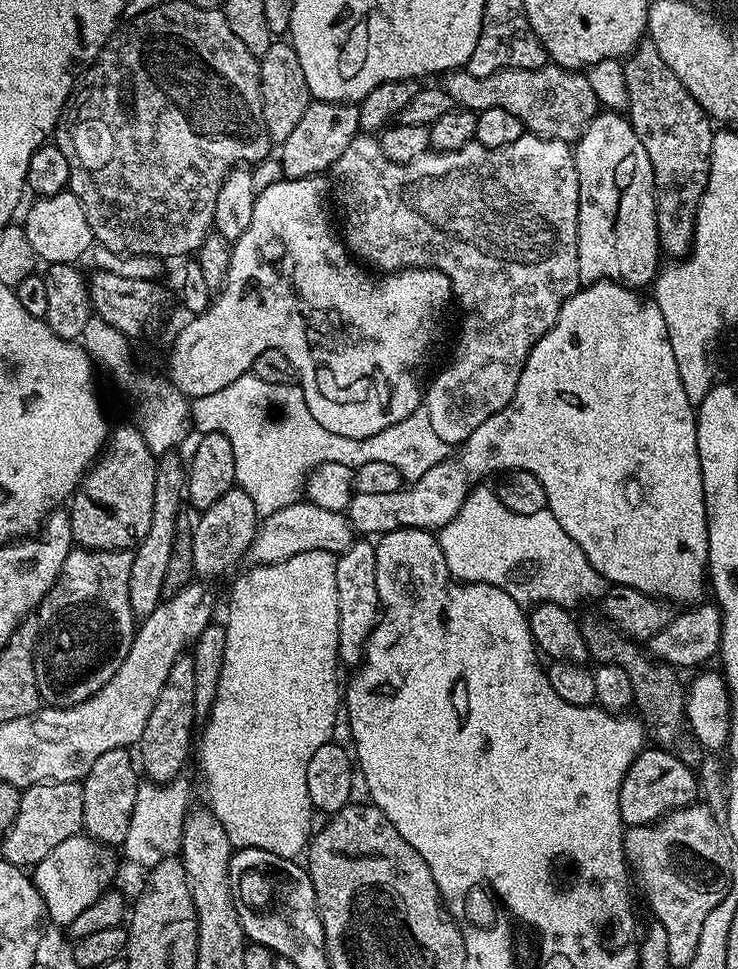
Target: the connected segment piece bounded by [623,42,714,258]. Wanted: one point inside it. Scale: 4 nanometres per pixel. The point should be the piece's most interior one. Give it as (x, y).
(677, 133)

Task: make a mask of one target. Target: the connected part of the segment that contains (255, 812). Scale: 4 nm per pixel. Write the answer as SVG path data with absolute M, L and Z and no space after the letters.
M310 550L302 554L294 554L289 560L283 560L277 564L258 564L249 567L249 572L244 572L232 584L232 593L228 596L228 620L224 624L226 630L226 658L222 658L222 678L218 678L218 694L214 698L214 706L210 710L210 714L203 721L204 733L198 736L198 752L200 748L200 768L204 771L204 784L208 787L208 804L207 807L216 815L218 822L222 822L222 830L226 830L226 834L230 838L233 846L251 846L261 848L262 850L270 850L270 854L278 854L287 860L299 857L307 849L310 843L310 837L313 835L312 816L314 817L314 809L310 802L310 790L306 790L306 766L310 766L310 758L314 758L314 750L318 750L318 746L329 743L333 739L332 731L336 728L336 715L342 712L342 688L336 685L336 668L338 669L338 589L337 579L335 578L335 566L337 557L326 550Z

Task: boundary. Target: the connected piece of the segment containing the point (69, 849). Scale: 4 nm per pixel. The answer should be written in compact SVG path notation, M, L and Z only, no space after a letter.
M86 834L71 836L54 846L42 862L32 870L33 884L43 899L45 913L60 928L66 928L74 918L89 908L109 889L114 874L114 862L103 847Z

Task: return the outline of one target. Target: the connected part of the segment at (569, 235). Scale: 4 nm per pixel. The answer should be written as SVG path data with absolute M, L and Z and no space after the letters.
M361 134L354 138L354 142L350 142L348 149L342 153L342 158L338 158L338 162L332 165L330 176L334 181L334 204L336 196L336 204L344 215L342 239L357 261L384 274L398 272L401 268L436 268L446 274L446 278L450 278L452 295L458 304L460 300L460 308L464 311L464 321L460 324L460 345L456 348L460 357L453 364L446 365L433 378L429 388L427 385L422 396L422 407L426 414L430 414L430 423L434 425L438 438L442 438L442 442L449 446L459 446L466 438L470 438L470 434L474 434L474 430L478 430L478 426L482 426L482 422L486 422L486 418L498 414L498 410L502 410L510 402L510 398L514 398L518 390L518 378L530 350L536 345L538 338L542 338L552 329L564 303L582 287L578 270L578 170L573 145L561 140L547 140L541 136L526 134L518 138L518 142L510 142L510 146L487 148L473 142L462 146L462 150L429 150L422 154L422 158L414 158L414 162L403 164L390 162L390 158L382 154L380 141L375 135Z

